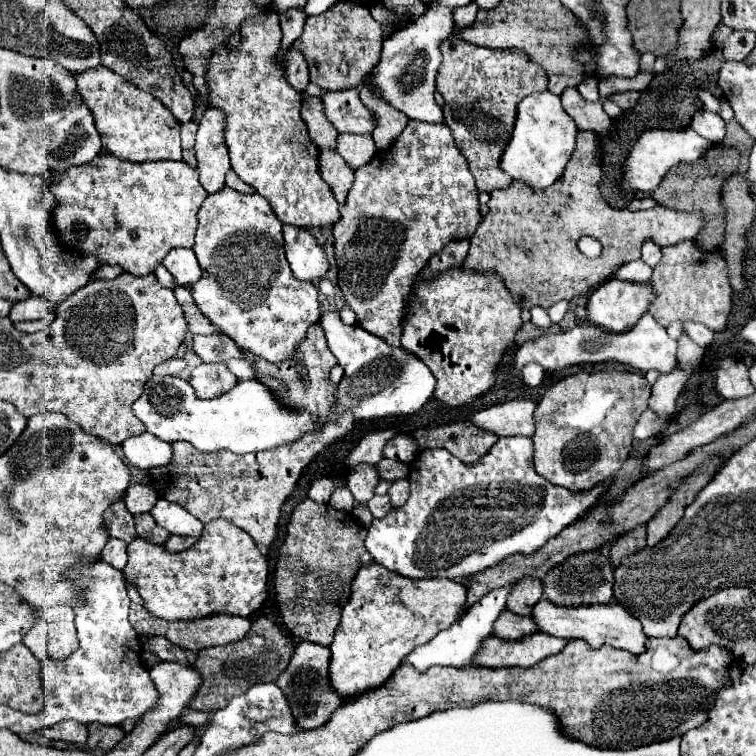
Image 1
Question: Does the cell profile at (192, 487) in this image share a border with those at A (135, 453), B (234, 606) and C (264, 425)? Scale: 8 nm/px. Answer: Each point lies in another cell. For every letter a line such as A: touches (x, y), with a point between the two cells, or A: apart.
A: touches (169, 464)
B: touches (241, 529)
C: touches (249, 452)

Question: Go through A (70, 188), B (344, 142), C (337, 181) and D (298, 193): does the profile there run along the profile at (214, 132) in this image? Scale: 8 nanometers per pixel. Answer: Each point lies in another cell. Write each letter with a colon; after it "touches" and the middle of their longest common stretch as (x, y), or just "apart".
A: touches (199, 181)
B: apart
C: apart
D: touches (223, 133)

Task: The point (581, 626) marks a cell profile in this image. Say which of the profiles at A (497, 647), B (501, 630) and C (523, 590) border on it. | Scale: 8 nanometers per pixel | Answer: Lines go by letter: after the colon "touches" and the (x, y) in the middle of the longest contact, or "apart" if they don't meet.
A: touches (552, 635)
B: touches (533, 623)
C: touches (532, 605)

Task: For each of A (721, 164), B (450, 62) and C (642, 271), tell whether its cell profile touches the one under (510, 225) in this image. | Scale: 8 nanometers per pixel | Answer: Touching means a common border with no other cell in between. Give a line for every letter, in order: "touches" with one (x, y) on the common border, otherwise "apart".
A: touches (689, 213)
B: touches (501, 188)
C: touches (623, 264)

